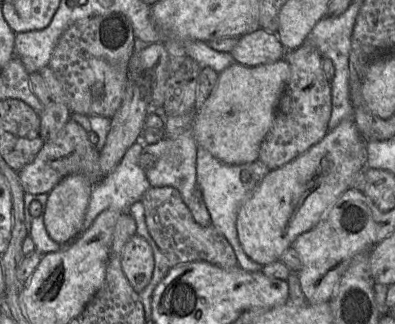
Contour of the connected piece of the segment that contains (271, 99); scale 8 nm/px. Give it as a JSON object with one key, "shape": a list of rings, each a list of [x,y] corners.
{"shape":[[[286,58],[257,66],[231,64],[218,75],[217,82],[203,103],[195,111],[193,122],[194,139],[198,146],[208,150],[214,157],[230,165],[244,165],[259,159],[260,145],[271,127],[278,101],[289,81],[290,65]]]}

